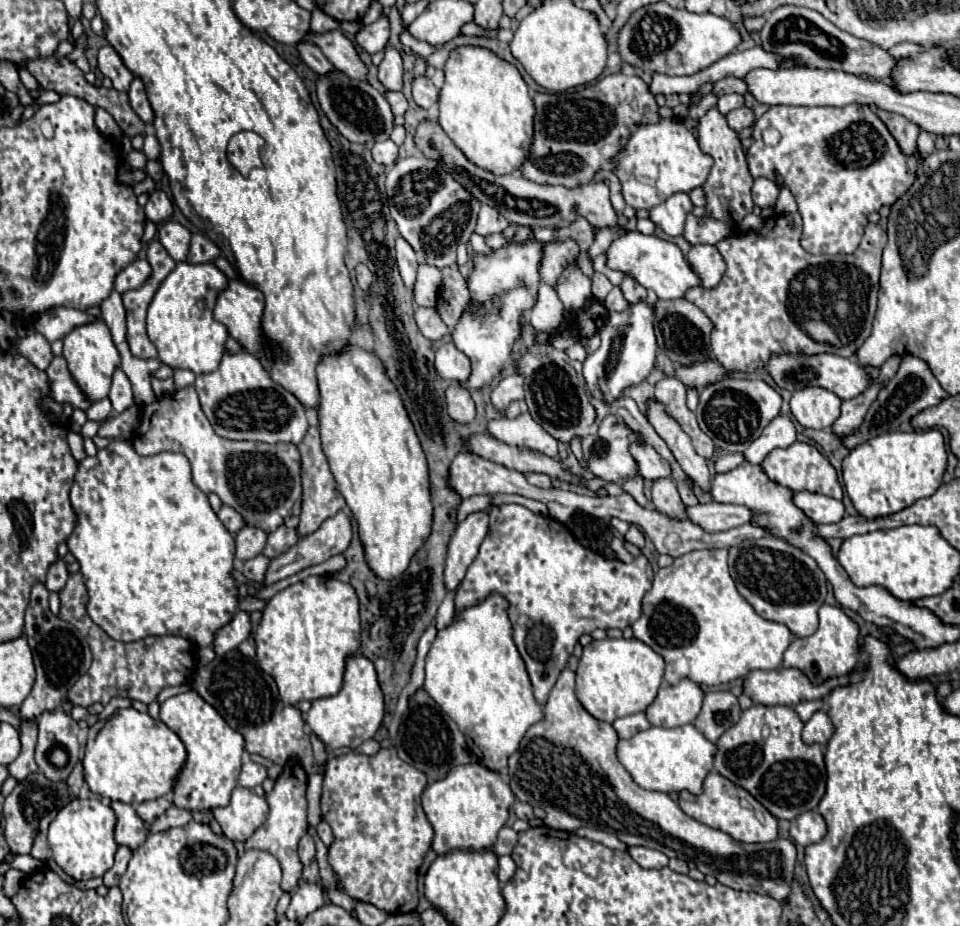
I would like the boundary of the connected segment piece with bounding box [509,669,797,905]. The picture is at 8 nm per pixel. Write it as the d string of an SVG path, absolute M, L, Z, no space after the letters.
M563 669L549 699L543 707L545 719L535 723L523 737L521 747L509 757L509 777L511 789L519 801L527 801L533 807L543 807L547 817L545 825L561 831L575 831L579 827L593 827L619 837L625 845L643 845L665 853L667 857L677 857L683 861L693 861L695 867L703 875L713 875L719 883L739 889L753 891L759 895L769 895L783 905L789 901L791 885L795 881L795 845L787 839L775 839L771 843L755 843L751 851L727 833L711 829L681 811L681 807L667 795L657 791L647 791L639 787L631 775L627 775L625 767L619 763L615 755L615 747L619 743L619 735L615 735L613 725L595 719L589 715L575 695L575 673Z

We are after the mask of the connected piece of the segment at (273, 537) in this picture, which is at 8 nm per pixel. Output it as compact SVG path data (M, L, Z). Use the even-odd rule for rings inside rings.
M281 525L281 527L277 527L275 531L269 533L263 555L267 555L269 559L275 559L275 557L283 555L287 549L291 549L295 543L299 543L299 539L301 537L299 537L297 529L289 529L289 527Z

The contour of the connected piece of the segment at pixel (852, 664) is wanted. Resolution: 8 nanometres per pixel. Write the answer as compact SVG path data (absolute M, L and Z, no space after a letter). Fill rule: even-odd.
M823 605L819 609L817 631L811 637L793 639L793 643L783 655L783 665L801 669L813 681L823 681L829 677L845 675L847 671L855 669L859 659L859 625L853 619L849 619L839 605Z

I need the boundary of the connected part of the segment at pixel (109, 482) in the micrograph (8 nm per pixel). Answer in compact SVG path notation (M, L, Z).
M113 439L105 449L99 449L95 457L85 457L83 461L79 461L79 469L75 473L75 481L71 487L71 505L79 517L77 517L77 525L71 533L71 537L67 539L67 547L81 565L85 587L89 591L87 613L93 619L93 623L97 623L111 639L123 641L123 643L139 641L139 639L145 639L151 635L177 635L177 637L189 639L195 647L211 647L217 631L233 619L237 605L239 605L237 583L231 575L233 557L235 557L235 539L223 527L217 513L211 509L207 495L203 491L199 491L195 487L195 483L191 481L191 467L187 463L187 457L179 455L179 453L167 453L167 451L159 453L159 455L151 455L151 457L141 457L135 453L135 449L131 447L129 441Z

